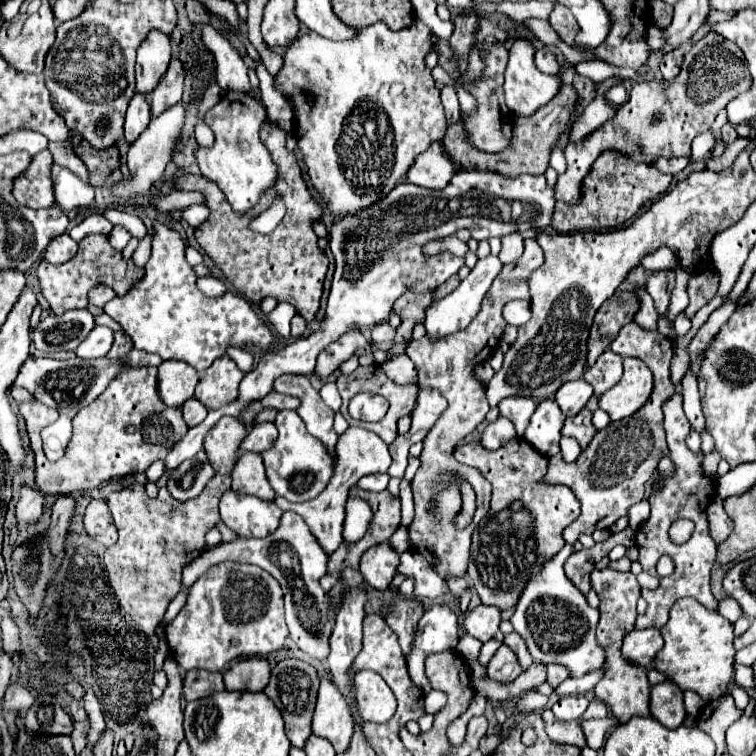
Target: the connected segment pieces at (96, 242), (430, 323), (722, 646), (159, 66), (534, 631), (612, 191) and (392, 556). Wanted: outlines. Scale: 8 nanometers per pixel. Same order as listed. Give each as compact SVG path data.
M87 235L85 239L81 239L77 255L63 265L49 265L45 259L41 259L37 267L41 293L47 299L53 313L65 313L69 309L87 307L87 293L95 283L111 285L117 291L117 295L125 295L127 289L131 289L143 275L145 269L137 267L131 259L125 261L121 251L109 245L107 235Z
M487 255L485 259L479 259L477 265L475 265L475 267L471 269L471 273L467 275L467 279L463 279L455 291L451 291L451 293L449 293L447 297L443 297L441 301L431 303L431 305L425 309L427 335L429 335L429 337L443 337L443 335L449 335L449 333L455 333L455 331L465 329L465 327L475 319L475 315L479 313L481 301L483 301L487 289L491 287L493 279L499 275L499 271L501 271L501 261L499 261L497 255Z
M687 597L679 599L667 625L661 629L665 647L656 655L656 669L669 675L683 691L691 689L699 693L705 701L713 701L727 693L727 683L733 677L735 647L733 647L733 625L715 611L705 609L699 601Z
M151 31L151 37L139 47L137 53L137 91L141 95L149 95L165 75L171 59L171 37L159 31Z
M565 545L555 559L547 561L543 573L527 585L515 613L511 617L513 629L525 639L531 657L537 663L565 665L571 677L583 677L605 663L605 651L597 643L595 629L599 623L599 609L589 607L585 595L567 579L563 563L573 553L573 545Z
M605 151L593 163L589 175L583 181L583 193L585 193L583 201L575 207L557 203L551 227L555 227L555 231L561 231L561 233L617 227L629 221L645 201L665 193L667 187L671 185L671 179L673 179L671 175L665 175L651 165L639 165L619 151Z
M389 543L375 545L367 549L361 557L361 573L369 587L385 591L389 589L399 567L399 555L391 549Z

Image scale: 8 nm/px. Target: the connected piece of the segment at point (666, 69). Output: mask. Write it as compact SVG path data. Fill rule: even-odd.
M679 47L679 49L673 49L669 53L663 55L663 61L661 61L661 73L663 73L663 79L671 81L679 75L681 71L681 63L683 63L683 55L685 55L685 49Z

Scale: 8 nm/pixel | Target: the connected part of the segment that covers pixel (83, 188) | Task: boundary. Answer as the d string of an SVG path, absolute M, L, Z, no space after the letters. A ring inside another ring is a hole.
M57 163L51 165L51 179L53 179L53 193L55 193L55 205L59 205L63 211L79 209L79 207L91 207L93 205L93 187L85 181L81 181L73 171L67 167L61 167Z

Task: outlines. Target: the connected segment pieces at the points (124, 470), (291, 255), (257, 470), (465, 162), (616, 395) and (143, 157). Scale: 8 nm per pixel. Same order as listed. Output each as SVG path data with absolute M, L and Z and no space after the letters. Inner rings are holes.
M125 369L119 379L111 381L107 391L91 405L83 407L73 419L73 437L59 461L49 461L41 447L41 429L57 419L57 409L33 399L19 405L27 425L29 447L35 455L35 485L39 493L61 497L93 489L107 479L143 473L153 461L165 459L171 439L187 433L181 409L169 409L159 399L157 369Z
M265 119L261 127L261 141L269 149L273 161L279 165L279 181L275 183L275 187L271 187L265 193L259 205L251 209L251 213L245 213L243 217L235 215L231 205L227 205L227 199L223 197L219 187L203 175L185 173L175 177L173 183L179 191L201 191L205 195L205 205L209 207L211 213L207 221L195 231L195 239L243 297L247 297L253 303L259 303L265 297L287 301L297 307L299 315L303 315L307 321L313 321L315 313L319 311L323 279L329 263L325 253L317 247L319 237L313 231L313 223L321 219L323 209L319 201L311 197L303 181L299 161L293 151L287 151L285 139L287 139L287 133L275 121ZM277 197L285 201L287 213L281 219L281 223L275 227L275 231L269 235L257 235L253 231L247 231L249 223L269 207L269 201L275 201Z
M243 453L239 457L239 461L235 463L231 477L233 477L233 489L237 493L255 495L263 501L275 499L275 491L271 489L267 477L265 477L263 459L259 453Z
M563 85L561 91L553 97L553 101L549 101L545 107L535 111L531 117L517 117L517 125L513 129L513 139L511 139L509 147L498 153L483 153L479 149L471 149L463 137L461 121L449 125L449 129L443 137L443 149L445 149L447 157L457 165L457 169L475 167L475 169L493 171L493 173L499 173L505 177L519 177L525 173L543 175L549 167L549 155L551 155L553 147L569 131L569 123L571 123L569 117L575 111L575 103L577 103L577 91L573 89L573 85Z
M625 359L623 365L625 371L621 381L599 397L599 409L603 409L611 421L633 415L653 391L653 375L643 361Z
M183 103L167 109L157 119L151 119L149 127L141 133L139 141L135 141L129 147L129 153L127 153L127 165L129 165L129 171L131 171L133 179L131 181L123 181L121 185L113 187L113 195L119 201L135 201L137 195L147 195L149 189L153 187L153 183L161 179L163 169L165 169L167 161L171 161L171 155L175 151L175 143L181 137L183 123L185 123L185 105Z

